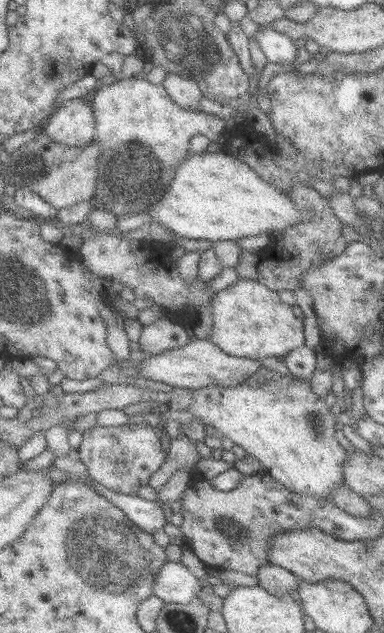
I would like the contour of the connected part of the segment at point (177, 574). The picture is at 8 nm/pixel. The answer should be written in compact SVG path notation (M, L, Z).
M180 562L167 563L157 574L154 595L167 603L188 604L197 597L199 578Z

